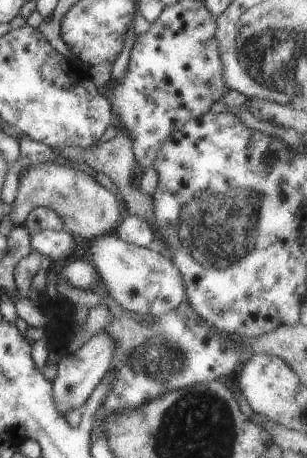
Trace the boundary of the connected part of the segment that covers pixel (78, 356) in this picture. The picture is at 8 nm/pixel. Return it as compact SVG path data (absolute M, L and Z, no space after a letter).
M102 330L90 337L73 354L64 356L58 361L57 375L52 385L55 404L63 416L70 409L82 407L104 375L113 369L112 358L114 350L115 339L108 332Z

